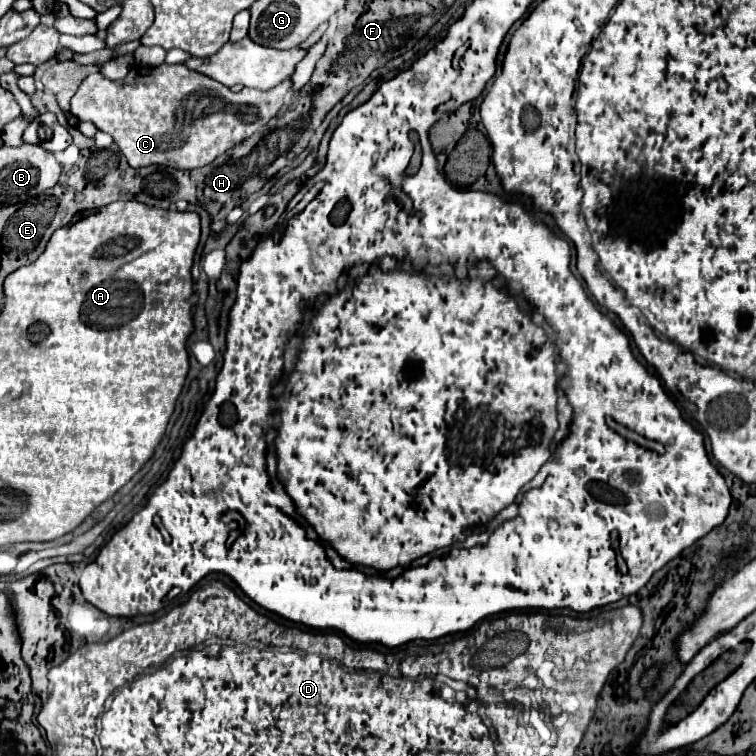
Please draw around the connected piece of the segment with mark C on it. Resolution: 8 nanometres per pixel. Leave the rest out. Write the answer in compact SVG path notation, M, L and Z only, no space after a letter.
M134 65L124 79L112 81L102 73L88 75L72 97L72 115L96 125L114 137L128 165L172 165L178 169L196 169L212 163L218 155L248 139L266 127L284 105L292 81L268 89L230 91L226 85L190 71L186 65L144 67Z

